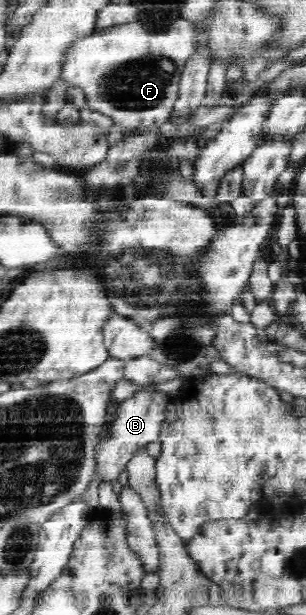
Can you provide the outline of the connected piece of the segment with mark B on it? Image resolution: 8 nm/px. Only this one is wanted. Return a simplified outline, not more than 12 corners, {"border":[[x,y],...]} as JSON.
{"border":[[145,387],[116,407],[96,452],[100,483],[158,441],[166,393]]}

